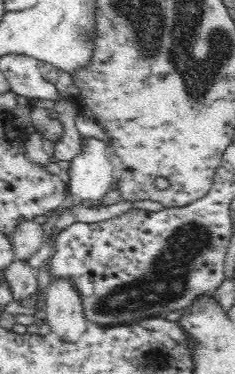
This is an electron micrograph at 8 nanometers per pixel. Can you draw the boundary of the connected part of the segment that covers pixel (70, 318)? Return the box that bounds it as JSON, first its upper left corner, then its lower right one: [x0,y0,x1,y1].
[45,278,89,343]

